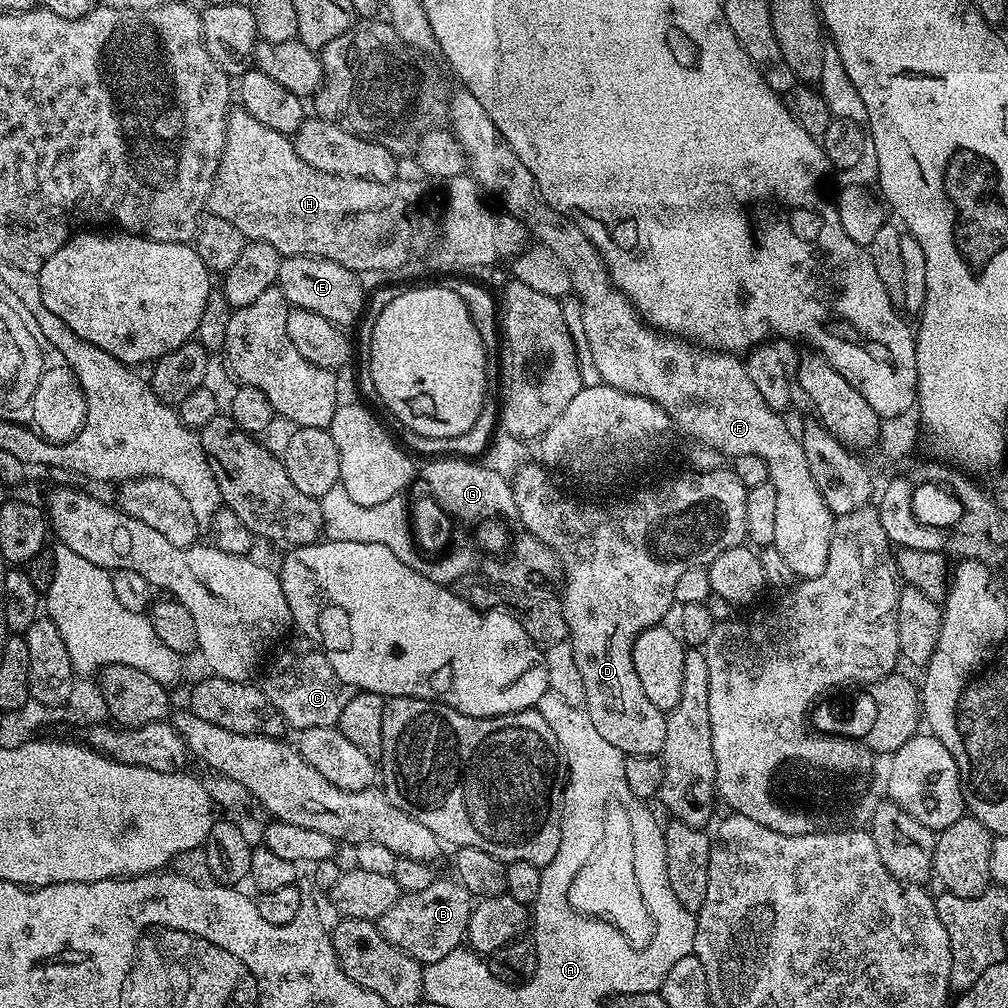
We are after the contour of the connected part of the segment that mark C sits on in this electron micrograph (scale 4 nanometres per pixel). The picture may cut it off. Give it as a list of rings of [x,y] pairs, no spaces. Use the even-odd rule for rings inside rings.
[[[303,634],[297,637],[297,640],[285,639],[275,649],[276,657],[267,661],[268,669],[266,664],[262,681],[266,698],[274,702],[274,710],[282,714],[289,729],[303,730],[318,726],[331,728],[339,725],[342,706],[350,702],[353,689],[340,681],[338,674],[334,674],[334,666],[330,666],[324,651],[310,637]]]

